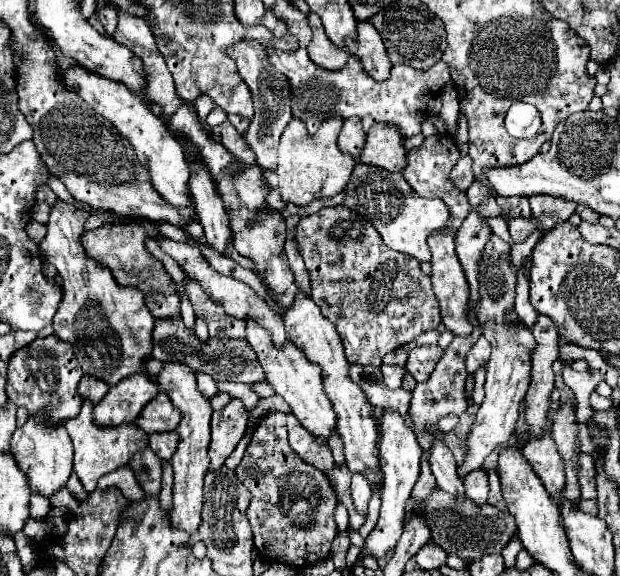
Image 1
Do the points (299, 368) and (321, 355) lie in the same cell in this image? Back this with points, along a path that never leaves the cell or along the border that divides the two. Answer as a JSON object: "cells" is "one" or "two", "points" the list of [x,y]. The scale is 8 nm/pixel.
{"cells":"two","points":[[289,340],[297,348],[300,348],[301,352],[304,352],[306,359],[310,363],[321,367],[324,391],[330,398],[337,415],[336,428]]}

